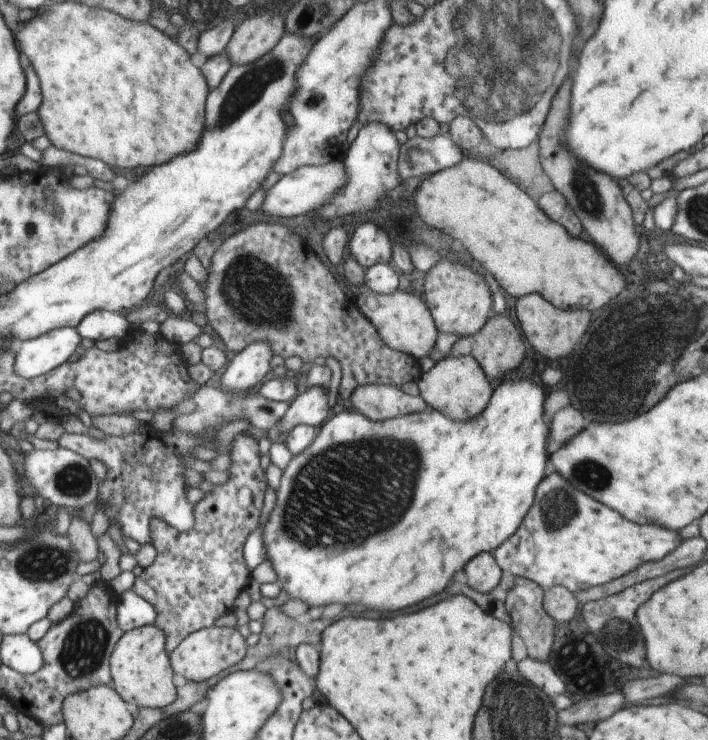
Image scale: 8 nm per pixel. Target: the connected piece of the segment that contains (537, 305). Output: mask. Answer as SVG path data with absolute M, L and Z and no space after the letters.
M534 293L517 299L515 309L523 336L528 339L530 346L538 354L542 354L546 358L566 358L568 356L568 340L570 340L570 354L572 354L580 336L584 336L584 332L590 326L590 320L592 320L590 312L586 312L586 310L568 310L568 312L556 310L542 296Z

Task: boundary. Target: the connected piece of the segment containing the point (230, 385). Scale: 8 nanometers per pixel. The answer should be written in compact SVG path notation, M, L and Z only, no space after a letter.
M252 341L229 361L219 388L234 394L250 393L268 378L274 355L268 341Z

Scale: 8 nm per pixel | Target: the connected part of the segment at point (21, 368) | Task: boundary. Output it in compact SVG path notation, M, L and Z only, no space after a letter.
M62 327L19 344L15 360L17 373L27 379L46 375L66 363L81 340L76 327Z

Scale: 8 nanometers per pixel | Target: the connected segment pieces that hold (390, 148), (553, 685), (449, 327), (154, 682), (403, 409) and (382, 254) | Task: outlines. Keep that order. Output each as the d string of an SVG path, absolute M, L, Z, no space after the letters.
M370 121L362 125L357 138L349 145L343 157L349 181L331 198L328 205L316 211L325 219L333 219L355 212L365 213L374 207L382 206L379 204L380 198L402 182L397 171L400 147L396 133L387 124Z
M527 657L517 663L517 668L522 677L542 690L549 698L552 699L559 694L565 694L564 682L561 681L556 670L548 662L545 663Z
M438 261L422 274L424 299L434 319L437 332L446 334L473 335L492 315L492 292L481 273L461 261Z
M146 625L143 627L136 627L134 630L125 632L116 643L115 650L112 651L110 660L110 669L112 677L112 687L116 689L121 697L128 704L133 704L134 707L140 708L162 708L168 707L175 702L176 698L176 686L172 682L172 667L170 666L170 660L168 660L168 654L166 654L166 632L158 625Z
M380 383L359 386L350 399L358 412L373 421L385 421L429 409L420 396L415 397L401 388Z
M372 222L361 224L347 244L351 257L365 269L376 263L388 264L391 260L391 246L386 231Z

